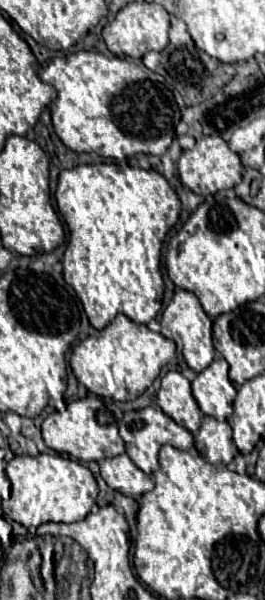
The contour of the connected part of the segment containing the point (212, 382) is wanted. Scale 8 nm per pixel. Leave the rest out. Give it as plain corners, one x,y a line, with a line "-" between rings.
219,355
205,371
193,379
193,397
199,403
199,409
205,415
215,417
217,421
227,421
233,413
233,399
236,388
227,377
227,361

